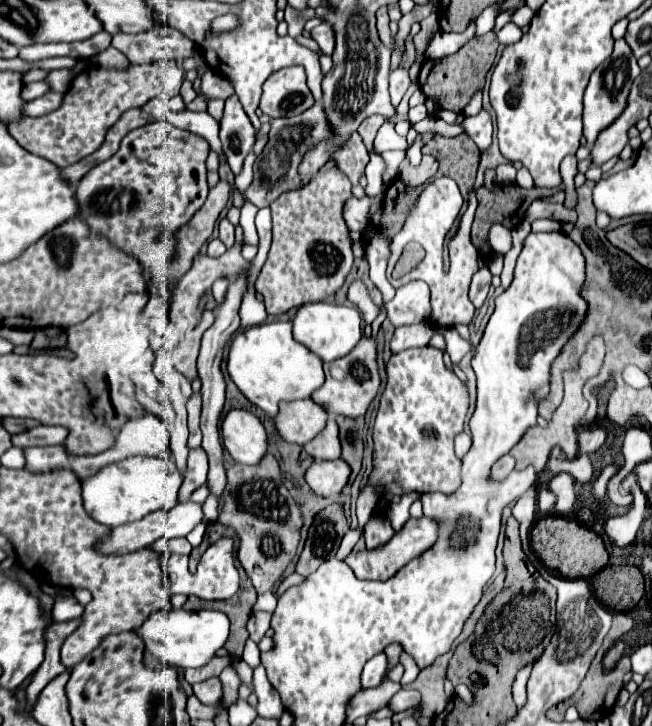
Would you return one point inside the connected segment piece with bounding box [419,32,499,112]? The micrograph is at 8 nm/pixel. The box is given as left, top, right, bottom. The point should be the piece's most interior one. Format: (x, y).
(450, 81)

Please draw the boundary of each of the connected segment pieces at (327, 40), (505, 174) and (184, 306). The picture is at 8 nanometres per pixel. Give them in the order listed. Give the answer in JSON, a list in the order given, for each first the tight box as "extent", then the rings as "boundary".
[{"extent":[311,24,335,56],"boundary":[[[319,24],[319,26],[315,26],[315,28],[311,30],[311,38],[319,44],[319,48],[321,48],[323,54],[331,56],[335,38],[333,38],[333,28],[331,28],[329,24]]]},{"extent":[495,164,515,184],"boundary":[[[501,164],[501,166],[497,166],[495,168],[495,172],[497,172],[497,182],[499,184],[511,184],[511,182],[515,182],[515,168],[513,168],[513,164]]]},{"extent":[171,226,247,332],"boundary":[[[239,226],[239,228],[237,228],[235,246],[233,246],[229,252],[225,252],[225,254],[219,256],[219,258],[209,258],[207,254],[197,254],[197,256],[193,258],[193,266],[189,268],[189,272],[185,272],[185,274],[181,276],[181,280],[179,280],[179,284],[177,284],[177,288],[175,288],[175,294],[173,294],[171,322],[173,322],[173,326],[175,326],[177,330],[187,332],[187,330],[193,330],[193,328],[197,326],[199,320],[197,320],[197,316],[195,316],[195,308],[197,308],[197,304],[199,304],[199,298],[205,294],[205,290],[211,288],[211,284],[213,284],[217,278],[227,276],[227,278],[233,280],[233,278],[247,266],[247,262],[245,262],[243,256],[241,256],[241,246],[243,246],[243,230],[241,230],[241,226]]]}]

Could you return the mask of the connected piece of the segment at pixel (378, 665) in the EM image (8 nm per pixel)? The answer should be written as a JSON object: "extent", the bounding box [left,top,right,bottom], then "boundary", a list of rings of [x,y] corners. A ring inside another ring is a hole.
{"extent":[361,654,387,688],"boundary":[[[377,654],[373,656],[365,668],[363,668],[363,674],[361,674],[361,688],[375,688],[383,682],[383,676],[385,676],[385,668],[387,668],[387,658],[385,654]]]}

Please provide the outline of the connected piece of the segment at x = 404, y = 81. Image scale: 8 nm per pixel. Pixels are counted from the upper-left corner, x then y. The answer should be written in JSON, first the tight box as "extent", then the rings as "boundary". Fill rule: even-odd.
{"extent":[389,70,411,106],"boundary":[[[395,70],[391,72],[389,76],[389,94],[391,94],[391,104],[397,106],[405,94],[405,90],[409,88],[411,80],[409,80],[409,74],[405,70]]]}

